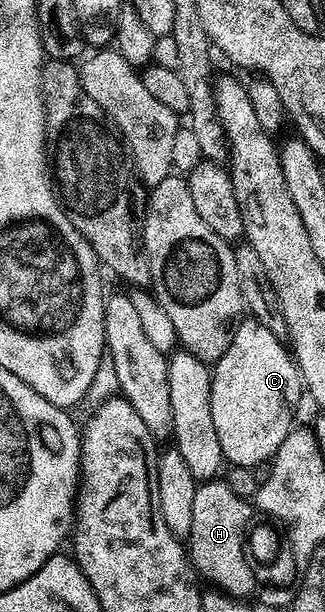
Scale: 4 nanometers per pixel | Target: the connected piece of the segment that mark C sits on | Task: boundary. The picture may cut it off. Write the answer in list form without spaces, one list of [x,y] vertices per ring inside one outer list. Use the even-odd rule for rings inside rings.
[[[243,318],[235,325],[231,334],[231,345],[219,360],[214,361],[211,374],[211,409],[213,426],[217,429],[217,438],[221,442],[223,459],[236,468],[256,469],[266,465],[290,434],[295,420],[295,407],[299,399],[305,396],[303,375],[295,363],[294,355],[280,337],[273,334],[263,323],[254,318]]]

